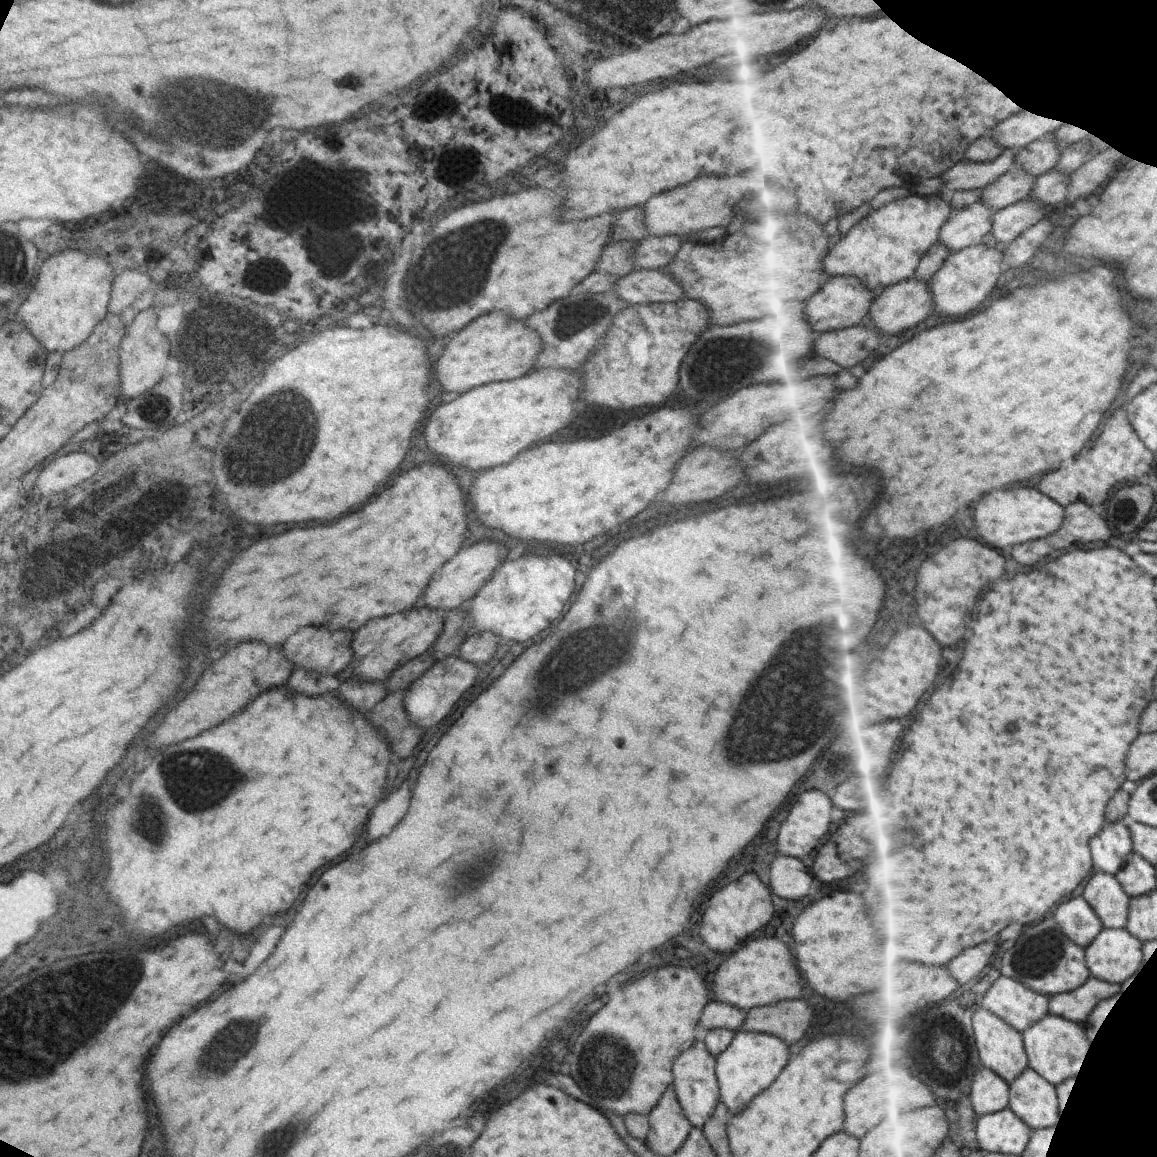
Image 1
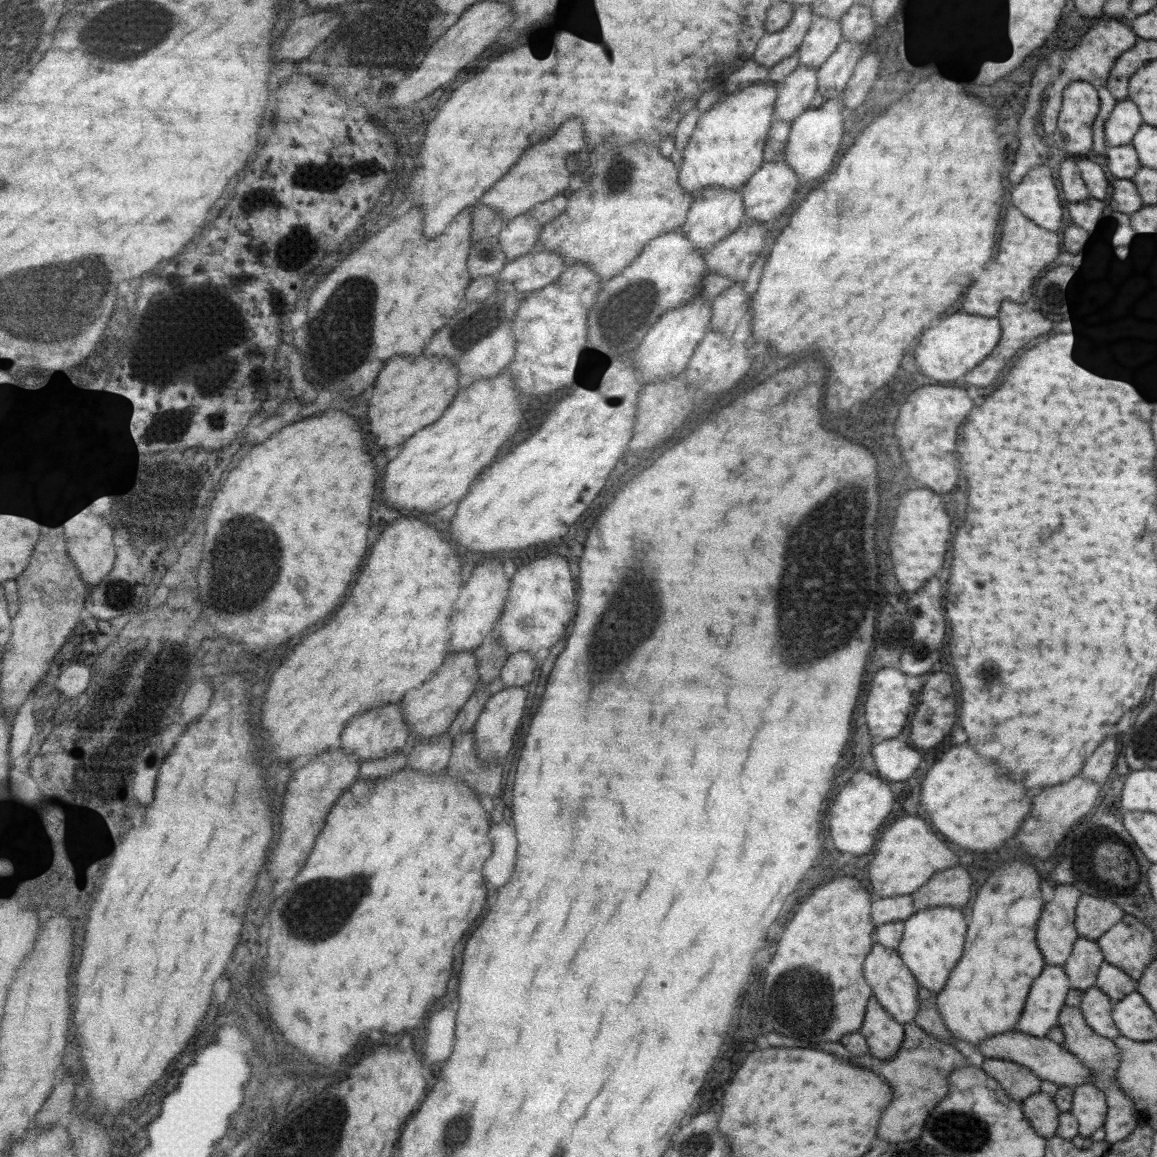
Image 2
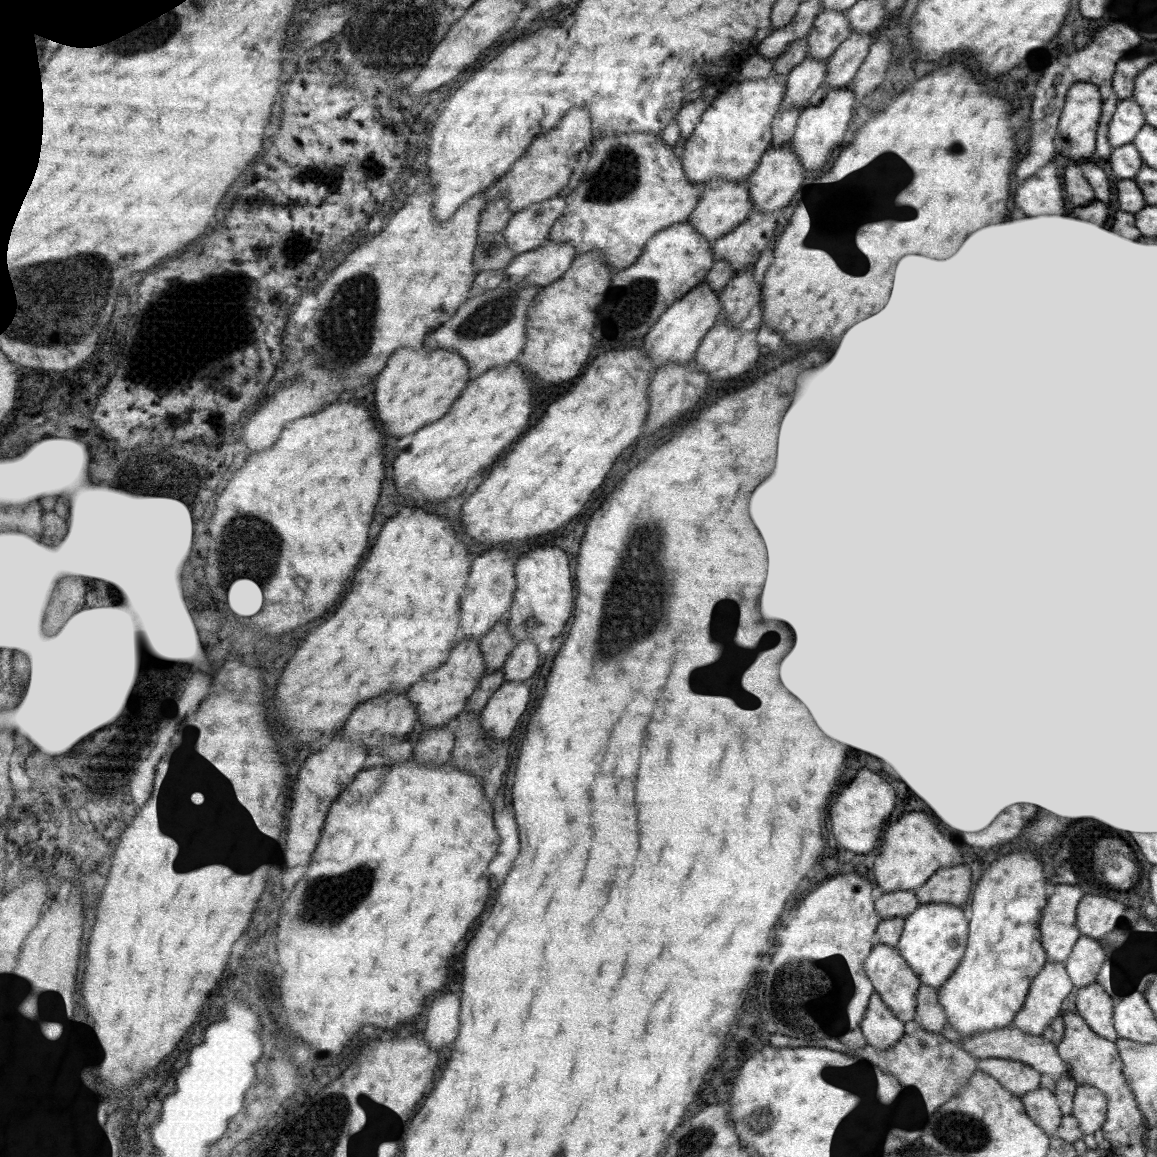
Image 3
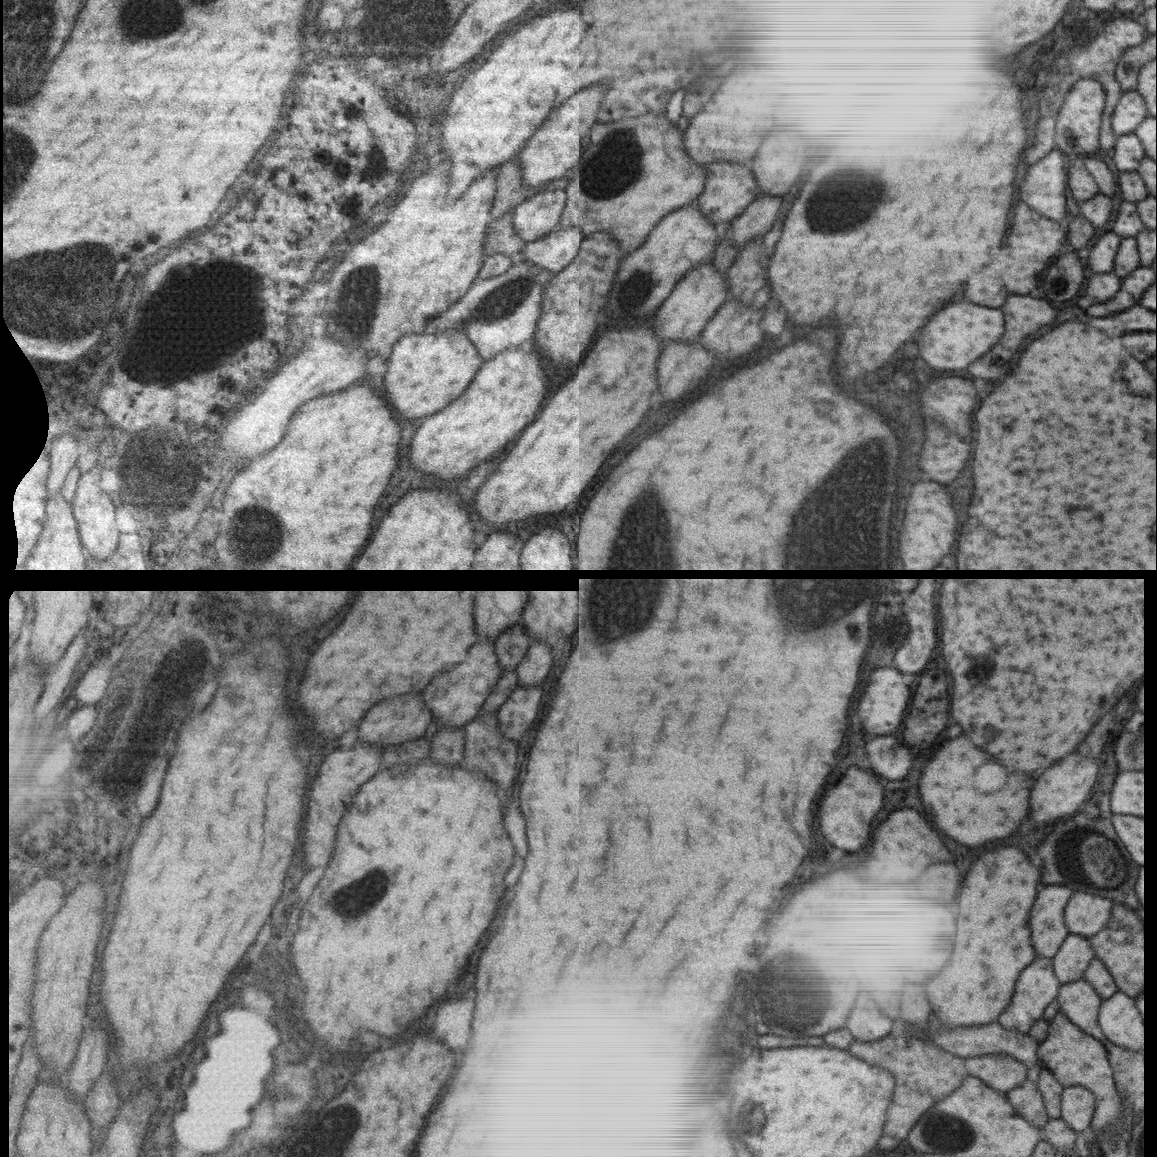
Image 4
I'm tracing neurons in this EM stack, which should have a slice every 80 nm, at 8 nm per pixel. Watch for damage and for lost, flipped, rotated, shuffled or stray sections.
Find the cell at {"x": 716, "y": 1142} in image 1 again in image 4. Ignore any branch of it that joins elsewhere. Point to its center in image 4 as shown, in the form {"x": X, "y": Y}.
{"x": 915, "y": 1009}

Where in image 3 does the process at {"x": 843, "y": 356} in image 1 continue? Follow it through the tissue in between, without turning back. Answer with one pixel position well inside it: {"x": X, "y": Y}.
{"x": 741, "y": 247}

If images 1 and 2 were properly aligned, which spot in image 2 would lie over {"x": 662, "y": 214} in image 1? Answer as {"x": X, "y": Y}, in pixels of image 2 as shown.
{"x": 502, "y": 208}

